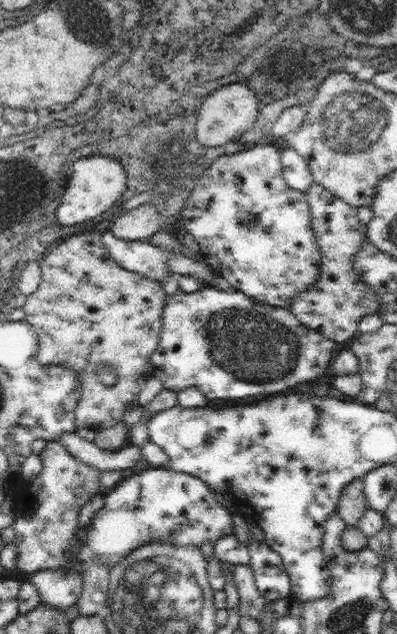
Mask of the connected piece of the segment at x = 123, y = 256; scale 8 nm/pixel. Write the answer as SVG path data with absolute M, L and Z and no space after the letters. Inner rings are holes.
M105 232L102 241L111 256L125 270L137 272L160 283L165 276L173 274L168 265L168 251L153 245L149 238L126 241L117 238L112 232Z

